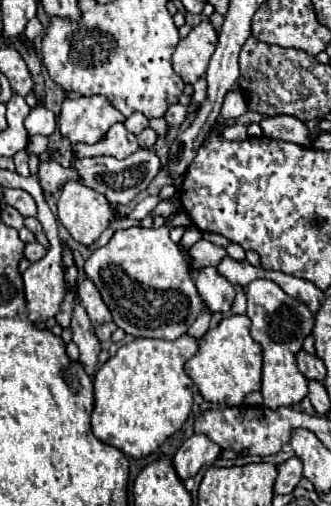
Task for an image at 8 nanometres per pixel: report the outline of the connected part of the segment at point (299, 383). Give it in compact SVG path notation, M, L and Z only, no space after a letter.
M255 279L245 287L247 317L251 319L251 337L263 347L263 385L261 393L269 409L289 407L307 395L307 379L295 365L295 353L303 347L305 337L311 335L315 317L301 301L289 297L277 283L269 279Z

